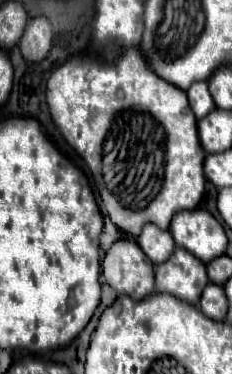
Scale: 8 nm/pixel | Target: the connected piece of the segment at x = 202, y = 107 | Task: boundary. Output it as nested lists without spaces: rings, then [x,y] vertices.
[[[207,82],[191,84],[191,88],[187,90],[187,98],[189,98],[189,106],[197,118],[207,116],[207,112],[211,112],[211,108],[215,108],[215,102],[211,100],[211,94],[207,90]]]

